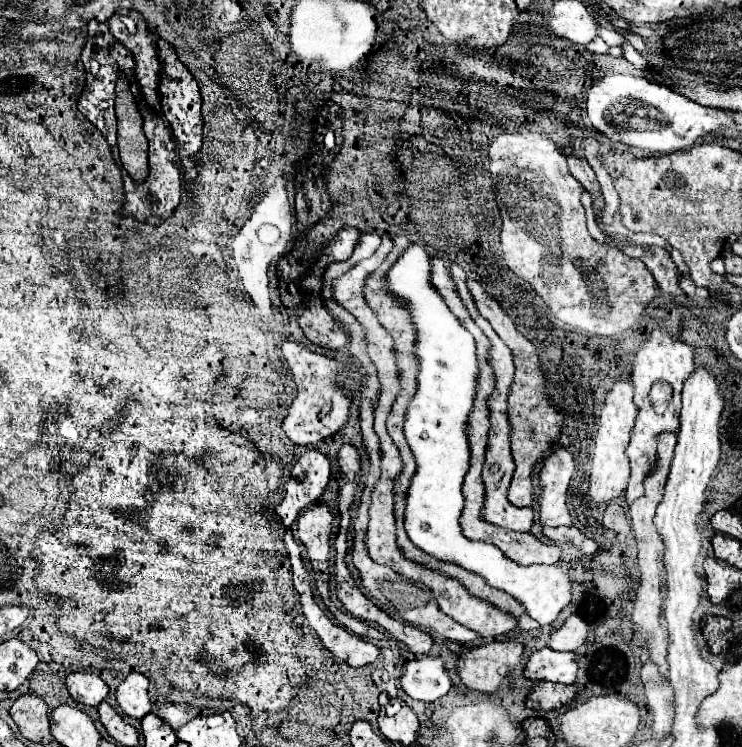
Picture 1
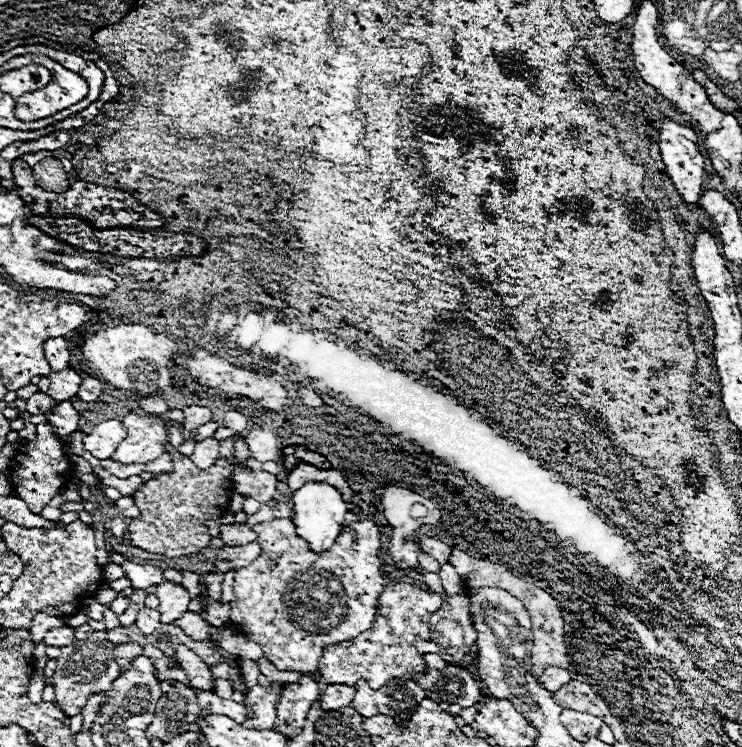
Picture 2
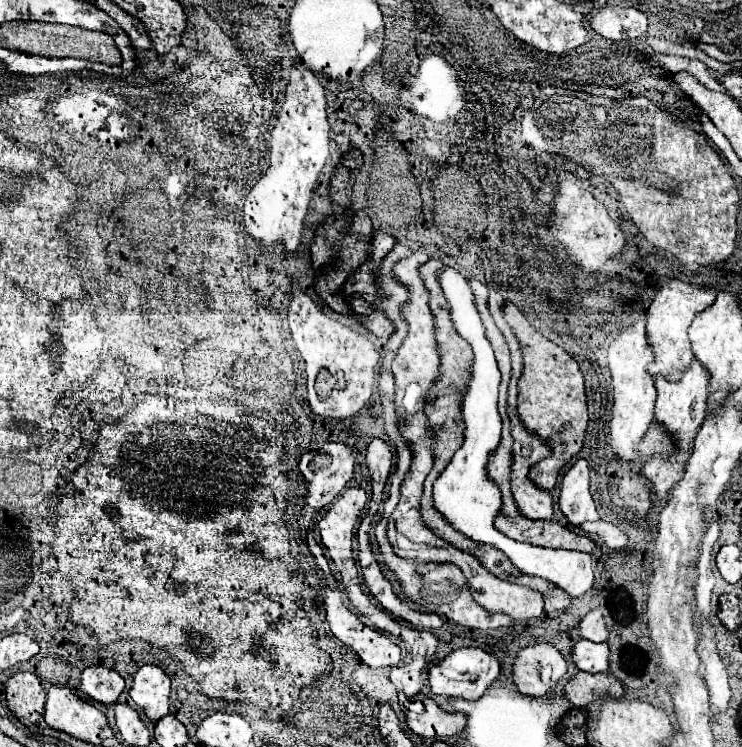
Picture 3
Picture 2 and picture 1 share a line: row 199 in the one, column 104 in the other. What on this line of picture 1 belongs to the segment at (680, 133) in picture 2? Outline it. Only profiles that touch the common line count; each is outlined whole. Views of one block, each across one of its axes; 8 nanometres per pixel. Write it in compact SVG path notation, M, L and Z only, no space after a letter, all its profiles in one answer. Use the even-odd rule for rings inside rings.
M72 672L66 676L70 696L84 706L98 706L108 696L108 684L90 672Z

